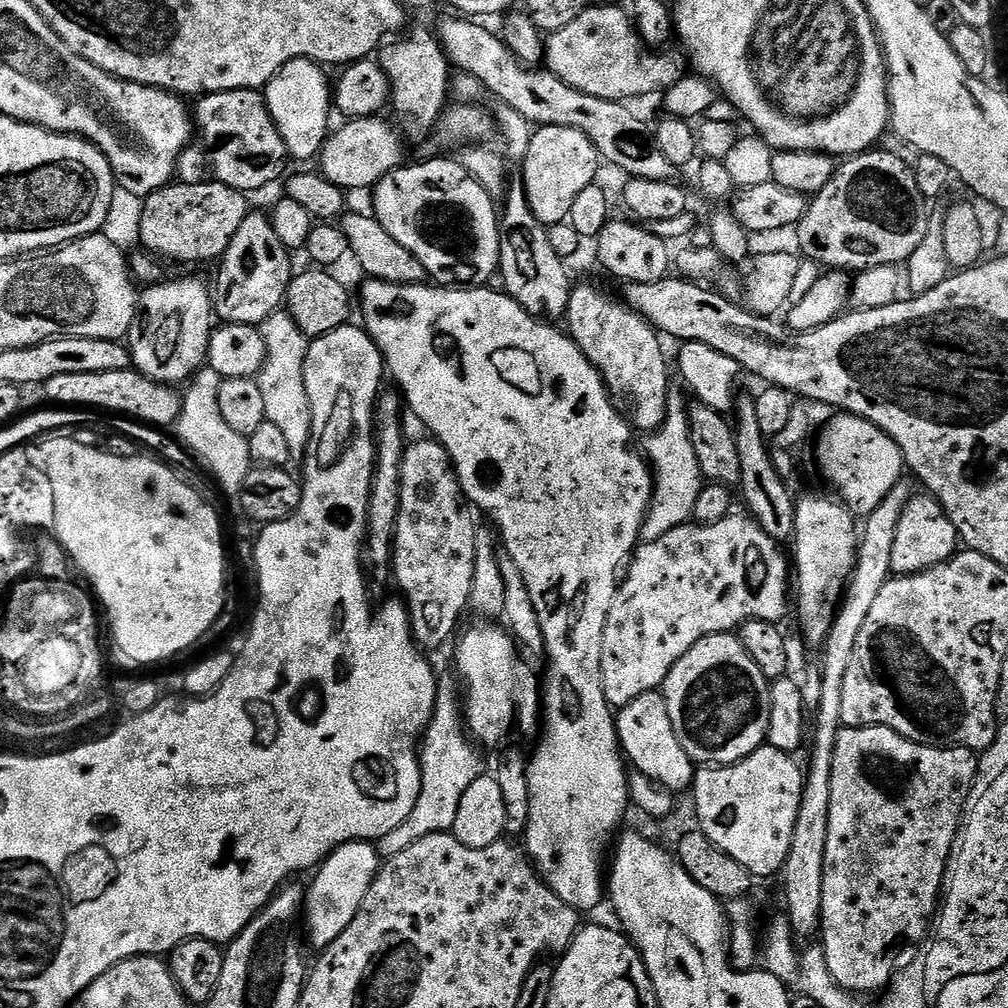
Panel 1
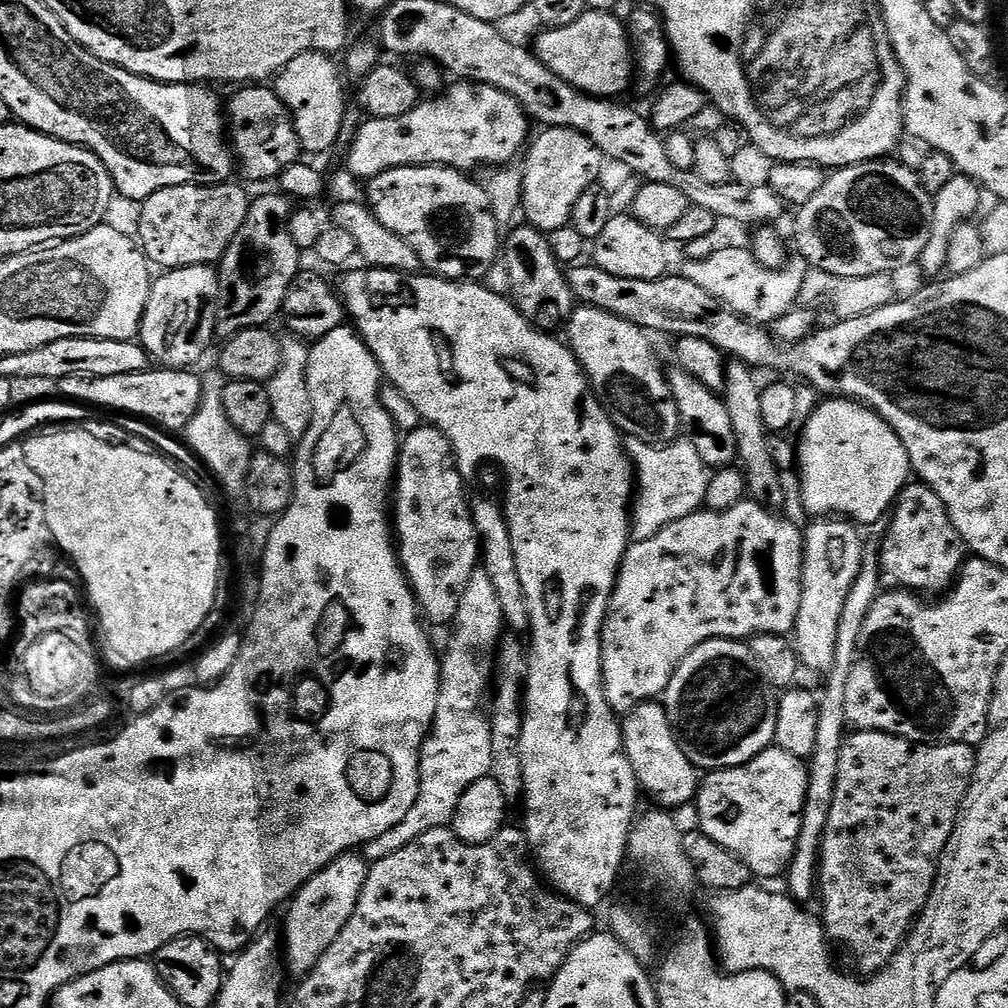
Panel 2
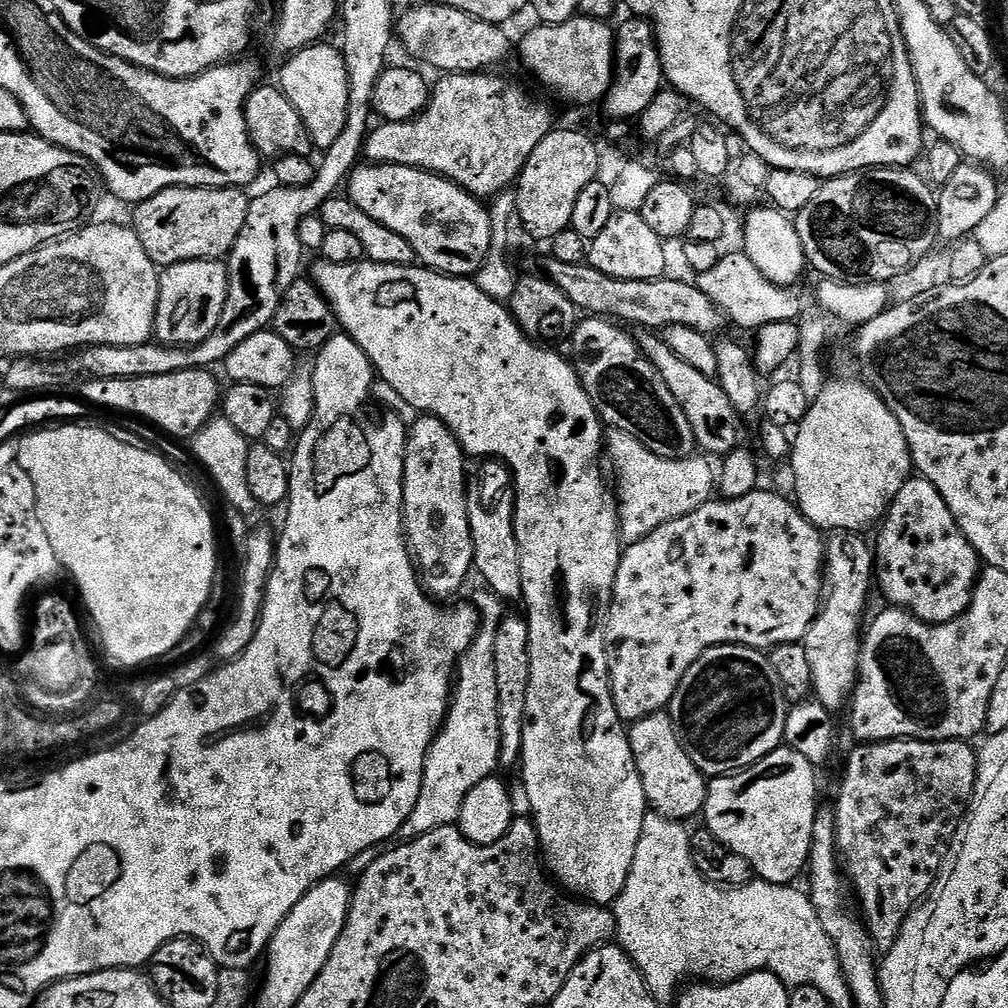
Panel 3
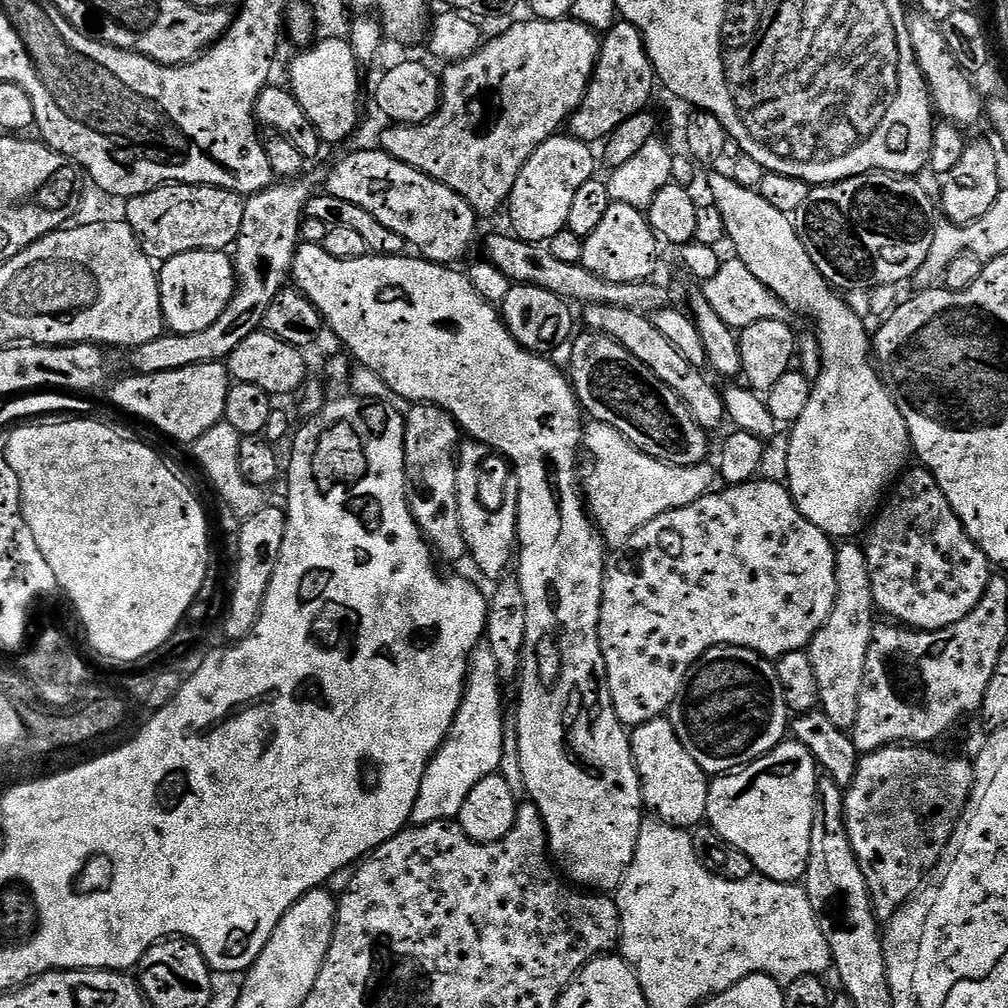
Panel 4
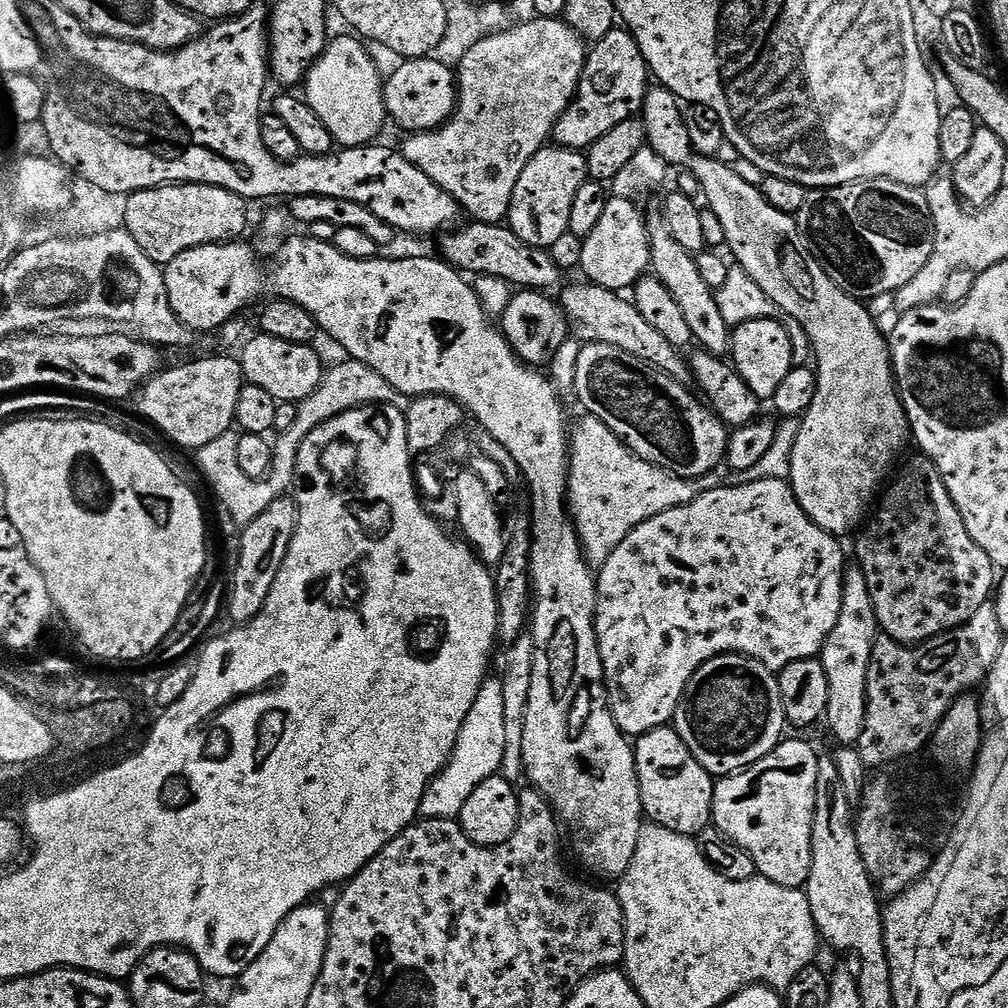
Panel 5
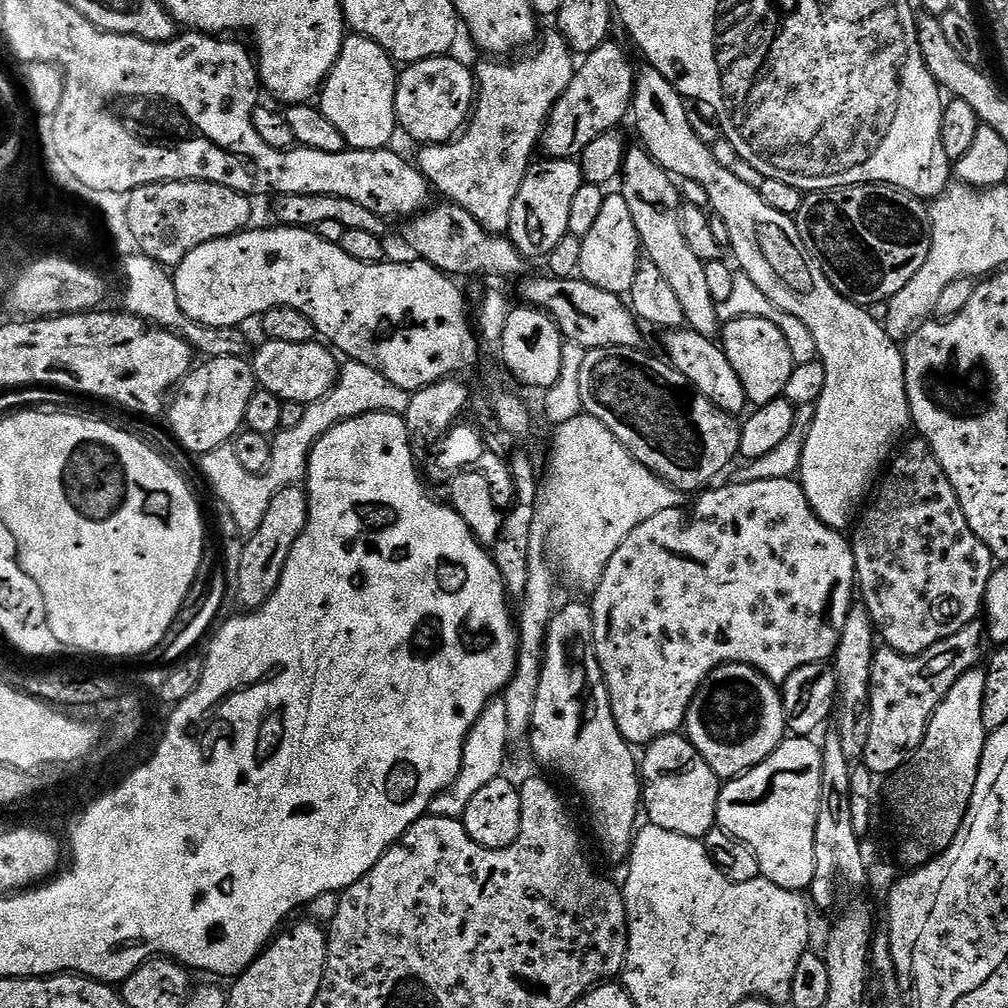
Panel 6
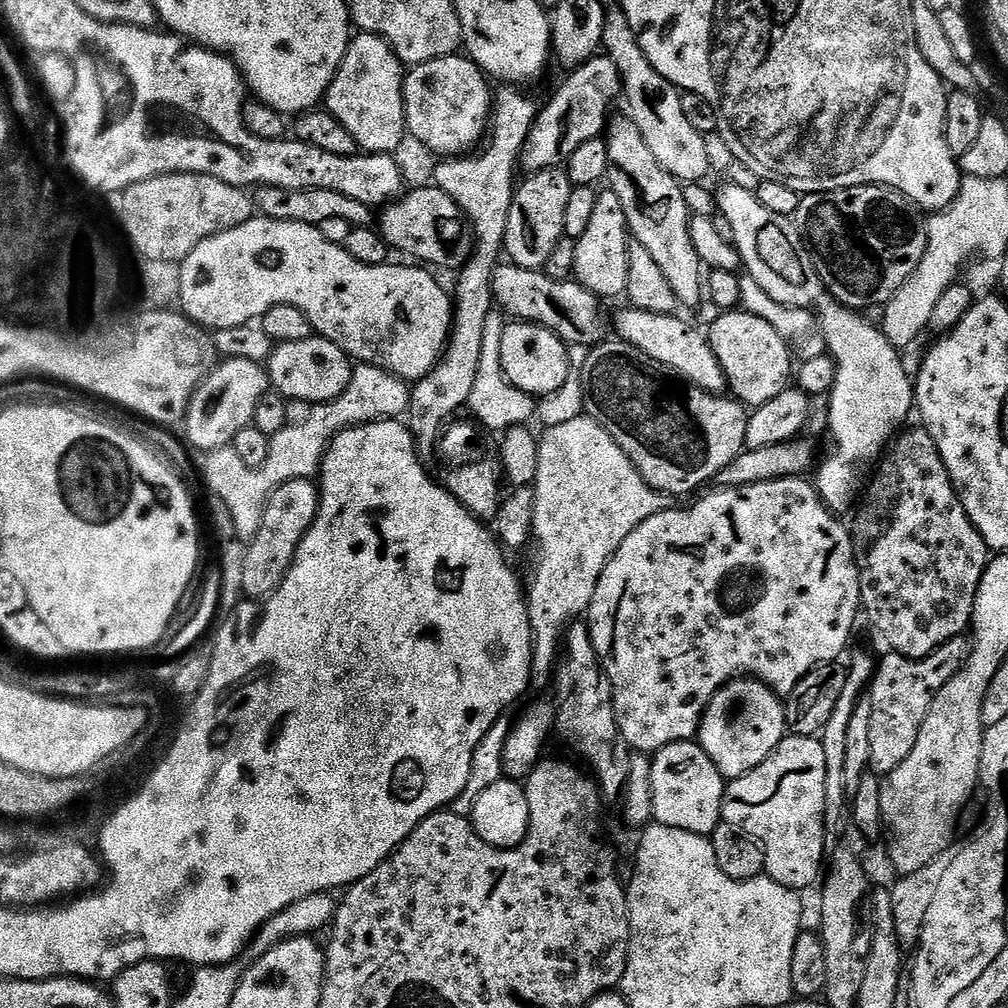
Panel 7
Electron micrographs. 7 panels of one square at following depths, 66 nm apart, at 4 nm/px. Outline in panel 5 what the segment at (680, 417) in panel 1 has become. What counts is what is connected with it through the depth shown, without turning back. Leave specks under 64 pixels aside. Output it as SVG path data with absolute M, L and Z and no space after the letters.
M587 414L581 415L581 417L576 425L571 425L568 437L566 507L570 513L572 527L576 529L580 547L583 549L589 565L605 564L613 550L626 538L626 534L630 534L635 528L642 526L642 522L671 508L686 506L690 502L694 502L694 498L698 498L703 492L721 487L722 480L719 480L719 475L716 474L699 476L697 480L687 480L674 475L673 472L667 472L664 468L654 466L635 456L623 440L619 440L612 433L610 426L606 426L606 422Z

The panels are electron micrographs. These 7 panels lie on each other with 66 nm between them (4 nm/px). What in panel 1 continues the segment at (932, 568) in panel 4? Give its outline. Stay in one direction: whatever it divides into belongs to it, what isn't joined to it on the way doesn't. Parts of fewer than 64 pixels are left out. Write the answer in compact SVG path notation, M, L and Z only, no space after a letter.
M917 494L908 503L906 510L902 510L902 518L898 518L890 566L897 576L913 576L951 560L961 544L954 522L950 522L946 510L936 501L936 497L931 494Z

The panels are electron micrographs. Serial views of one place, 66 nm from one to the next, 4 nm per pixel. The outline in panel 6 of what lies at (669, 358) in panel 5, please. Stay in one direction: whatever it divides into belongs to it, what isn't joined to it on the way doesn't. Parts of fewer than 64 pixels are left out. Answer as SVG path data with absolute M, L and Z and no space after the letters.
M528 274L519 281L520 296L525 305L543 308L548 317L560 327L560 334L569 344L589 348L638 348L643 349L644 332L631 307L610 290L598 290L590 282L579 278L554 280L547 275Z

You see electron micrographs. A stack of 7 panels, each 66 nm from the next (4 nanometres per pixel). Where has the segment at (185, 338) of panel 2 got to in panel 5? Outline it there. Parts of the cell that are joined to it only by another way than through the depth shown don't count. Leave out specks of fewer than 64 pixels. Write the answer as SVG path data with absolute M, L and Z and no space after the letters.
M225 242L222 244L207 244L198 246L194 250L186 250L178 254L163 269L164 281L166 282L166 294L170 298L170 306L174 314L184 325L197 334L203 332L215 333L224 327L247 304L252 304L264 292L264 268L256 257L256 252L244 242Z

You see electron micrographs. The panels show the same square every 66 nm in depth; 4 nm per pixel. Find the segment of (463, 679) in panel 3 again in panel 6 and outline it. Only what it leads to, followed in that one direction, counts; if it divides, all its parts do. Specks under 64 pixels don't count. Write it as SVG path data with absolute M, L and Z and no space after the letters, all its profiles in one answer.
M497 698L488 703L488 709L478 718L478 722L470 730L470 734L464 743L464 753L462 754L462 766L458 770L458 776L446 789L439 792L428 806L428 812L433 816L442 818L454 818L455 820L463 817L466 806L470 804L470 798L486 786L486 782L494 782L501 779L504 768L504 759L508 756L508 723L506 722L506 706L503 699Z

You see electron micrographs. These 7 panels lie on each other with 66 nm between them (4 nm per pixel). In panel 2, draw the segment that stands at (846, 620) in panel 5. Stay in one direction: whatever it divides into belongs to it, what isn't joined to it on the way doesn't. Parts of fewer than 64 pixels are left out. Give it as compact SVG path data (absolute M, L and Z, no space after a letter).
M820 518L804 532L802 602L794 629L794 643L805 669L817 668L827 673L834 666L842 612L866 555L864 540L859 531L861 529L855 523L843 518Z

